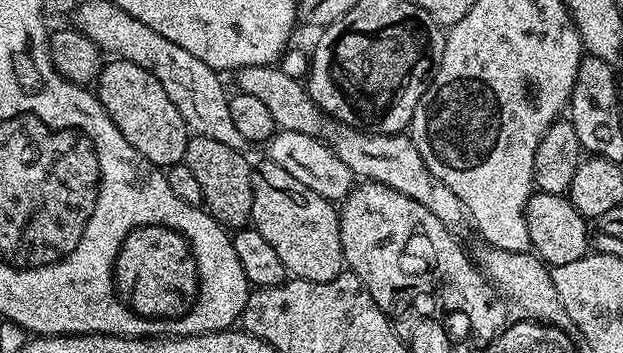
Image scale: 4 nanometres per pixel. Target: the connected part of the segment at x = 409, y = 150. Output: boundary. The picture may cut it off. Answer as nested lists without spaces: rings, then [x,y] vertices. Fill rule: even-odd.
[[[262,65],[261,67],[245,67],[234,74],[238,92],[253,95],[273,115],[276,126],[285,131],[299,131],[301,135],[309,135],[323,141],[349,167],[356,178],[363,181],[376,181],[401,195],[409,195],[413,203],[421,203],[428,211],[433,211],[441,223],[452,231],[458,230],[459,220],[465,217],[461,199],[425,167],[425,159],[421,159],[421,151],[412,143],[410,136],[403,133],[364,133],[351,125],[342,125],[334,117],[327,116],[322,109],[313,103],[307,94],[306,84],[302,80],[285,75],[279,67]]]

